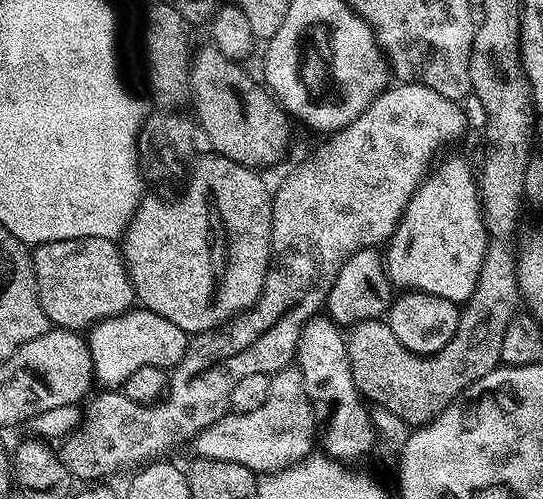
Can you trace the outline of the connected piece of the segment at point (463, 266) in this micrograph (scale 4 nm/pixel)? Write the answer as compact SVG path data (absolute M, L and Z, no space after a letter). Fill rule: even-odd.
M449 161L438 169L435 177L428 176L413 191L412 199L401 216L384 250L385 270L398 290L439 295L443 299L463 303L475 291L487 244L485 218L479 200L479 185L475 173L461 161Z

